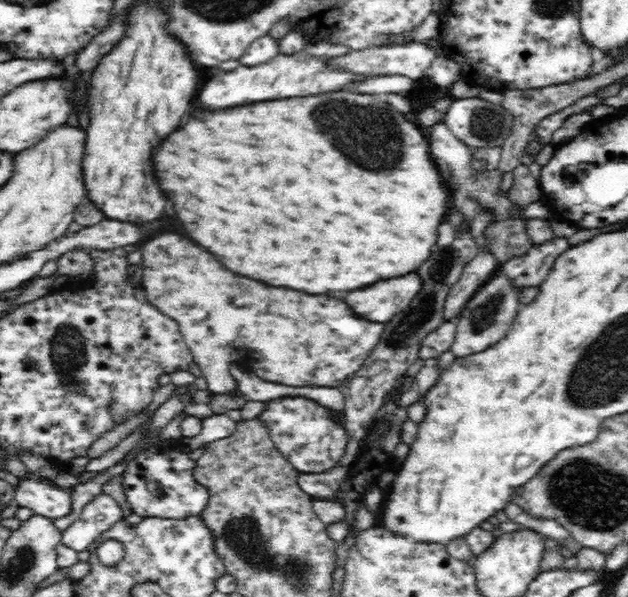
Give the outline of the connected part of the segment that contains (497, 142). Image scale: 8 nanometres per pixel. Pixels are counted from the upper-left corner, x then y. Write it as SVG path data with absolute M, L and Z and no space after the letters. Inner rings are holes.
M478 96L456 98L449 106L443 122L454 134L454 137L473 150L476 148L502 148L506 139L515 130L514 111L510 111L502 104L494 104Z

